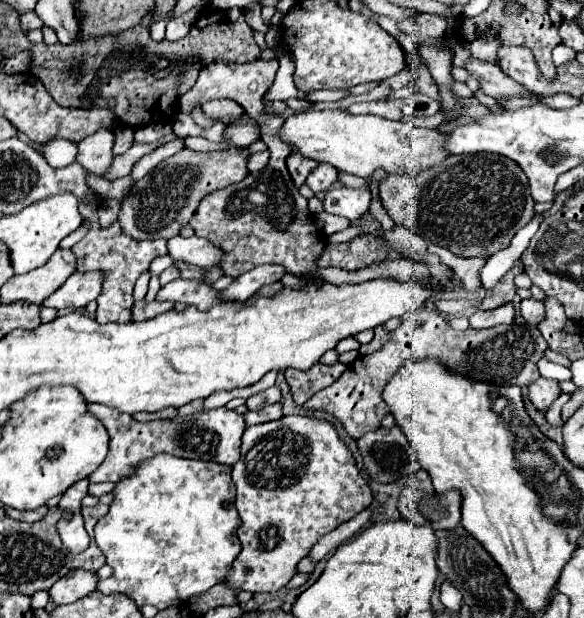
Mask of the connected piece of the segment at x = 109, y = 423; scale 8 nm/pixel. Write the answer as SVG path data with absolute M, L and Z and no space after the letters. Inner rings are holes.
M91 404L89 412L103 422L109 432L109 454L103 464L89 476L89 482L117 482L133 472L133 468L155 454L167 452L179 458L195 458L195 460L211 460L219 464L233 466L239 460L237 444L241 446L241 436L247 428L245 418L235 410L225 406L213 410L201 410L189 416L175 416L165 420L151 420L151 422L137 422L131 414L119 412L115 408L103 404Z

